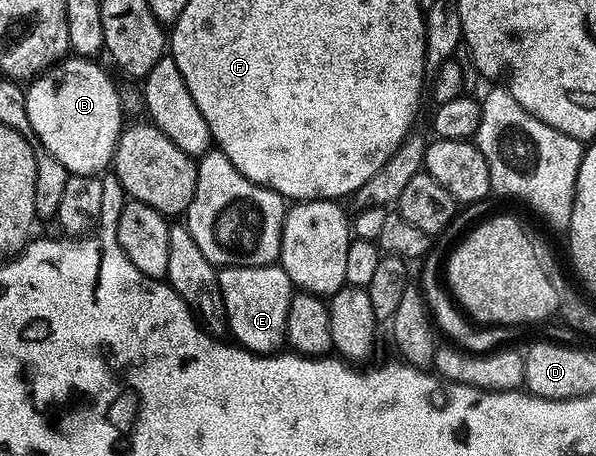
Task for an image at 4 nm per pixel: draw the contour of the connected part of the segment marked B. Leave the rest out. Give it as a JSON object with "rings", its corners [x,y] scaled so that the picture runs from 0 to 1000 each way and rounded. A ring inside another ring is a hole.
{"rings":[[[114,125],[81,147],[70,164],[50,175],[42,200],[45,213],[45,254],[55,274],[55,298],[109,371],[121,384],[166,384],[188,364],[200,300],[210,285],[210,250],[200,219],[196,182],[180,167],[173,147],[146,125]]]}

